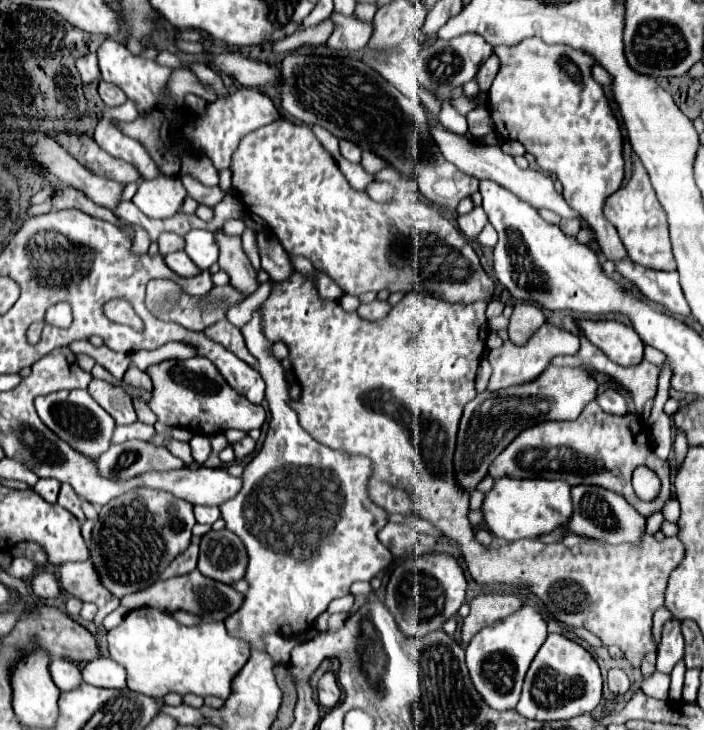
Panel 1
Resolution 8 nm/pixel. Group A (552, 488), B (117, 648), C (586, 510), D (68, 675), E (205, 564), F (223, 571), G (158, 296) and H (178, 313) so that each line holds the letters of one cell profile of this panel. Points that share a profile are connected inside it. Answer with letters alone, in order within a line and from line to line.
A
B
C
D
E F
G H

